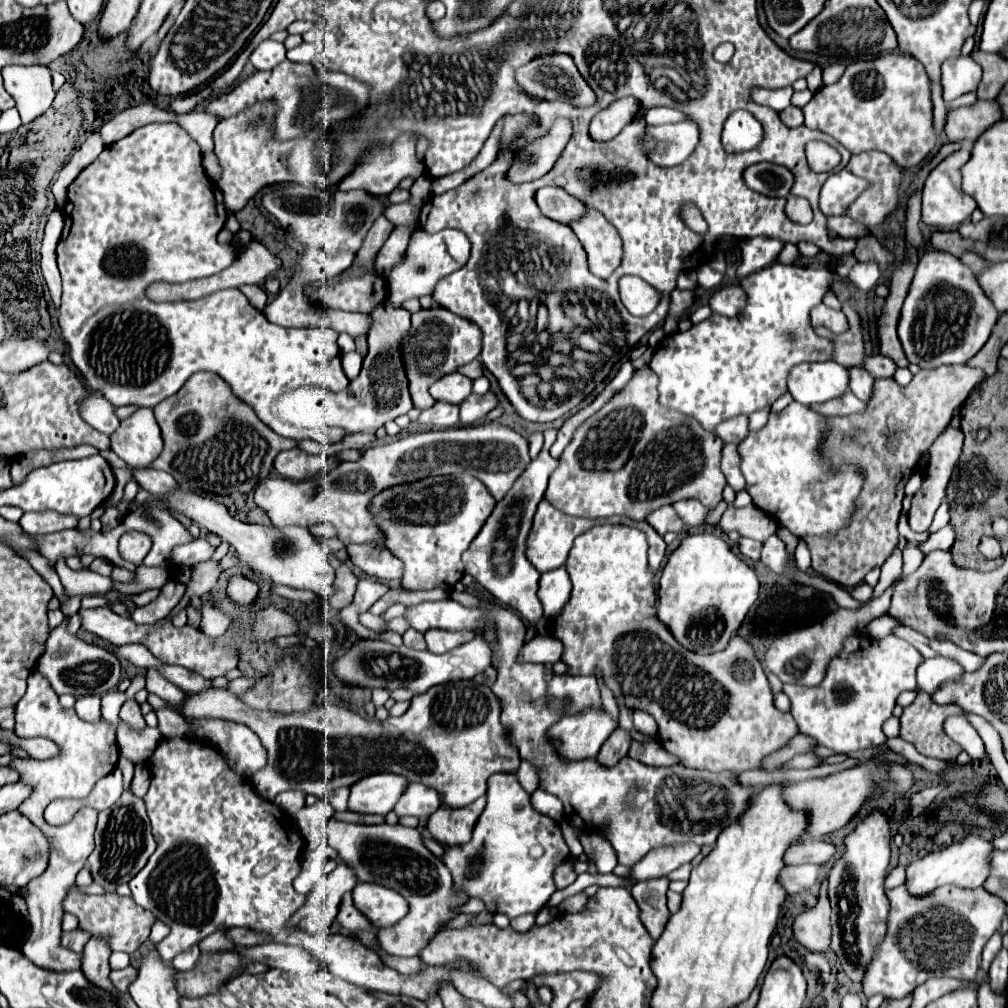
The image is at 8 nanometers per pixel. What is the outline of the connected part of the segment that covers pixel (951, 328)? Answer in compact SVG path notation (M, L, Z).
M942 250L924 252L906 296L898 322L898 338L906 358L920 368L940 364L966 364L988 340L998 320L996 308L986 298L976 278L956 256Z

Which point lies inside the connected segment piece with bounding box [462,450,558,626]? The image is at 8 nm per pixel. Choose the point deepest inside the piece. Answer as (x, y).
(496, 559)

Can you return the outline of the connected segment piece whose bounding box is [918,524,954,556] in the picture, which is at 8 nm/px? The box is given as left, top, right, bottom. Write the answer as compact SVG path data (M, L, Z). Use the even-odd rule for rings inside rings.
M948 524L946 528L938 530L936 534L930 534L928 540L920 542L918 544L918 550L926 556L932 550L948 550L952 546L952 542L954 542L954 528Z

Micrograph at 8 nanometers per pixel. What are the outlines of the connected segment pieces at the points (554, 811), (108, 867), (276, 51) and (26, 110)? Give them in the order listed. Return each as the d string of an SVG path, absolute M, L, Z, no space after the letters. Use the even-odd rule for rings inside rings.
M536 790L530 800L532 800L532 808L538 810L540 814L546 814L546 816L550 816L550 818L556 820L556 822L558 822L560 818L564 818L562 804L560 804L560 800L558 800L556 796L552 796L552 794L548 794L548 792L542 792L542 790Z
M126 790L116 804L112 804L108 810L98 814L94 840L96 840L96 848L88 860L94 882L102 884L108 892L116 892L120 884L130 882L146 866L148 858L156 850L156 842L150 832L144 800L132 796L132 792Z
M264 40L256 46L256 50L250 56L250 62L254 64L256 70L272 70L286 58L286 48L280 42L274 40Z
M6 66L2 76L8 94L16 100L22 124L32 122L52 104L52 76L46 66Z

